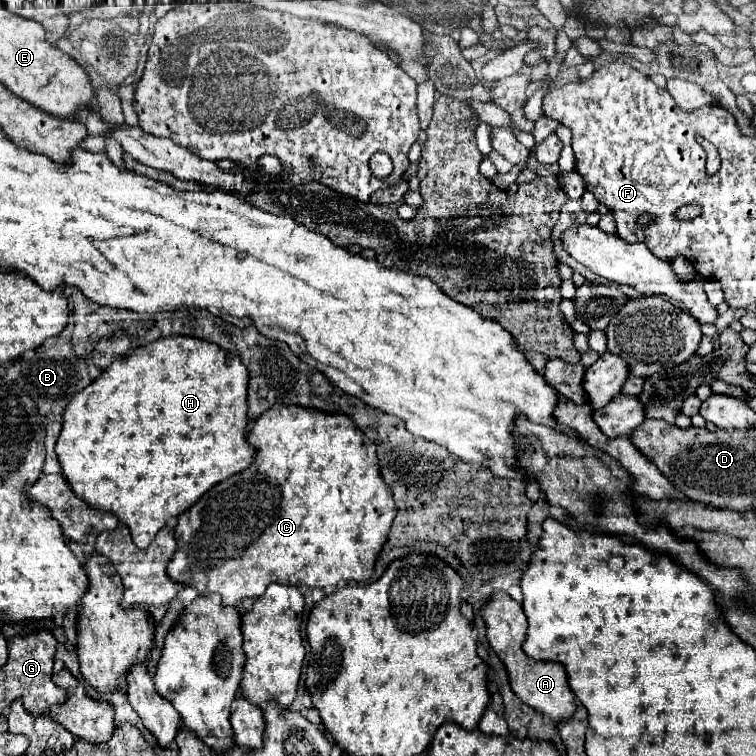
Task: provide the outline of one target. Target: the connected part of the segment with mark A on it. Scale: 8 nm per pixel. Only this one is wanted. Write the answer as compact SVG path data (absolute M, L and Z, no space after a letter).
M498 590L486 598L486 602L480 608L480 614L486 622L486 638L492 650L502 660L502 664L506 666L514 694L524 704L542 712L552 722L558 722L558 718L566 718L566 714L574 710L574 694L566 682L566 672L562 670L562 666L558 666L558 662L538 662L524 654L522 642L526 638L528 622L522 612L522 606L516 600L512 600L506 592Z

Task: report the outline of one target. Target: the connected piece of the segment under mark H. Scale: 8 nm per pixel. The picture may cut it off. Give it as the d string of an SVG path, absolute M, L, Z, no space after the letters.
M170 336L170 338L160 338L158 342L152 342L144 348L132 350L126 358L118 358L116 362L112 362L100 374L100 378L96 378L90 386L80 390L68 402L68 406L64 410L62 432L56 442L56 456L58 456L60 468L62 468L62 476L66 478L72 492L78 498L82 498L88 506L94 506L100 512L112 512L116 518L120 518L128 526L134 544L140 550L146 550L150 546L150 542L154 540L156 532L170 522L168 518L180 516L190 506L194 506L206 490L210 490L218 482L246 470L246 466L250 466L254 462L254 448L246 442L246 436L244 436L246 424L248 424L246 390L248 390L248 382L246 382L246 368L242 366L242 362L238 362L238 358L230 358L230 354L226 354L224 350L218 350L218 346L214 346L212 342L190 338L190 336Z

